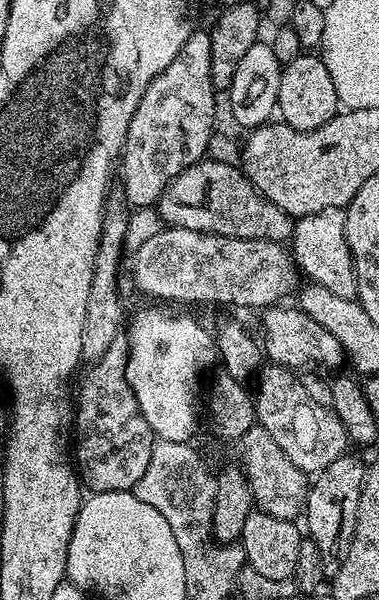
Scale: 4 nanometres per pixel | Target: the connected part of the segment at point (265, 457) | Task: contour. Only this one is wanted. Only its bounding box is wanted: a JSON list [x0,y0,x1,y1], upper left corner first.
[239,426,310,521]

